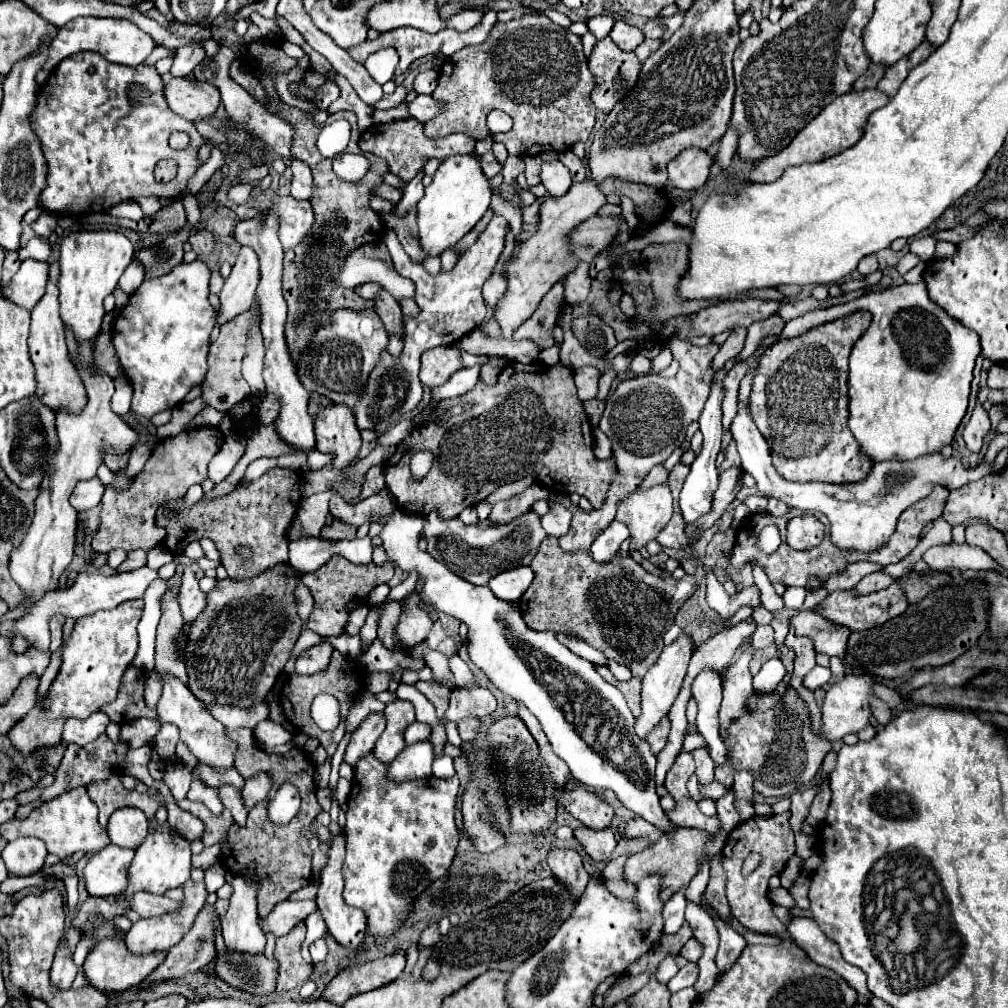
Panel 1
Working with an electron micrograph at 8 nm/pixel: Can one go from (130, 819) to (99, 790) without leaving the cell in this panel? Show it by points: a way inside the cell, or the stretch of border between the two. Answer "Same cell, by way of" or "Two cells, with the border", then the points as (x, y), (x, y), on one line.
Two cells, with the border (106, 830), (110, 815), (113, 815), (117, 810), (123, 809), (124, 807), (137, 807), (137, 810), (142, 810), (148, 816), (148, 819), (150, 821)

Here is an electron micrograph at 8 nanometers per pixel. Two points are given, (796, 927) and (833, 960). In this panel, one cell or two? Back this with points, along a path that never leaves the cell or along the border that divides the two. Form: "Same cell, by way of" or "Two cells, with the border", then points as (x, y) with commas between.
Same cell, by way of (810, 949)

